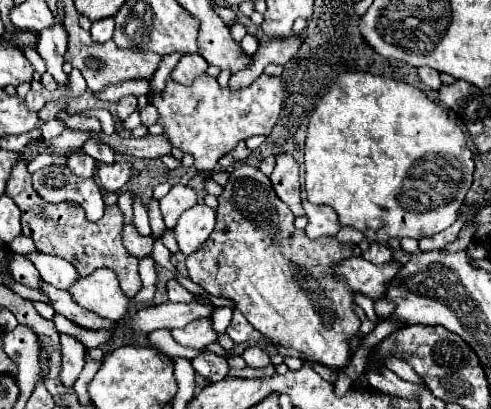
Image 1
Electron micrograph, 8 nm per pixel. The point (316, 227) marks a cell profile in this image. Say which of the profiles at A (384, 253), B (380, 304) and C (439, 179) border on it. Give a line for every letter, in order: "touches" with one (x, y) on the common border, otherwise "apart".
A: apart
B: apart
C: touches (329, 206)

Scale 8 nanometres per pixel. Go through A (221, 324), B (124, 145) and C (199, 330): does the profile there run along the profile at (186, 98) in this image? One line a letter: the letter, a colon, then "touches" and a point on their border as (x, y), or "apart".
A: apart
B: touches (168, 141)
C: apart

